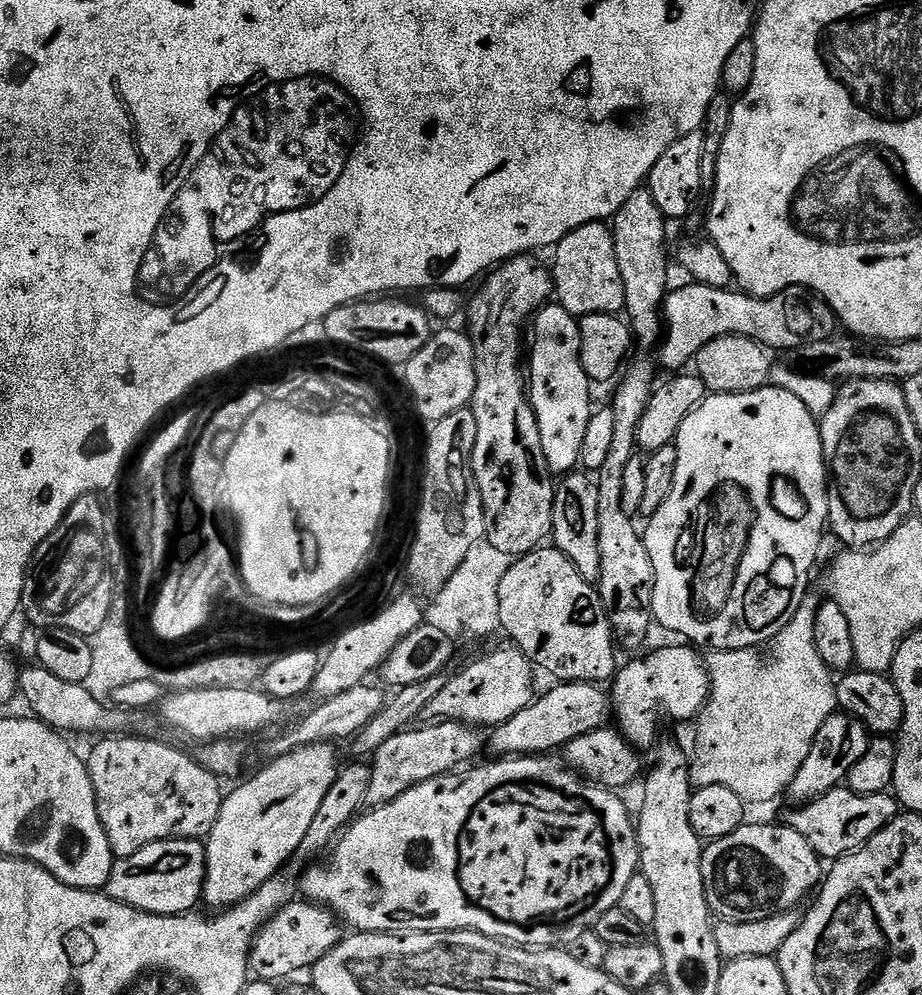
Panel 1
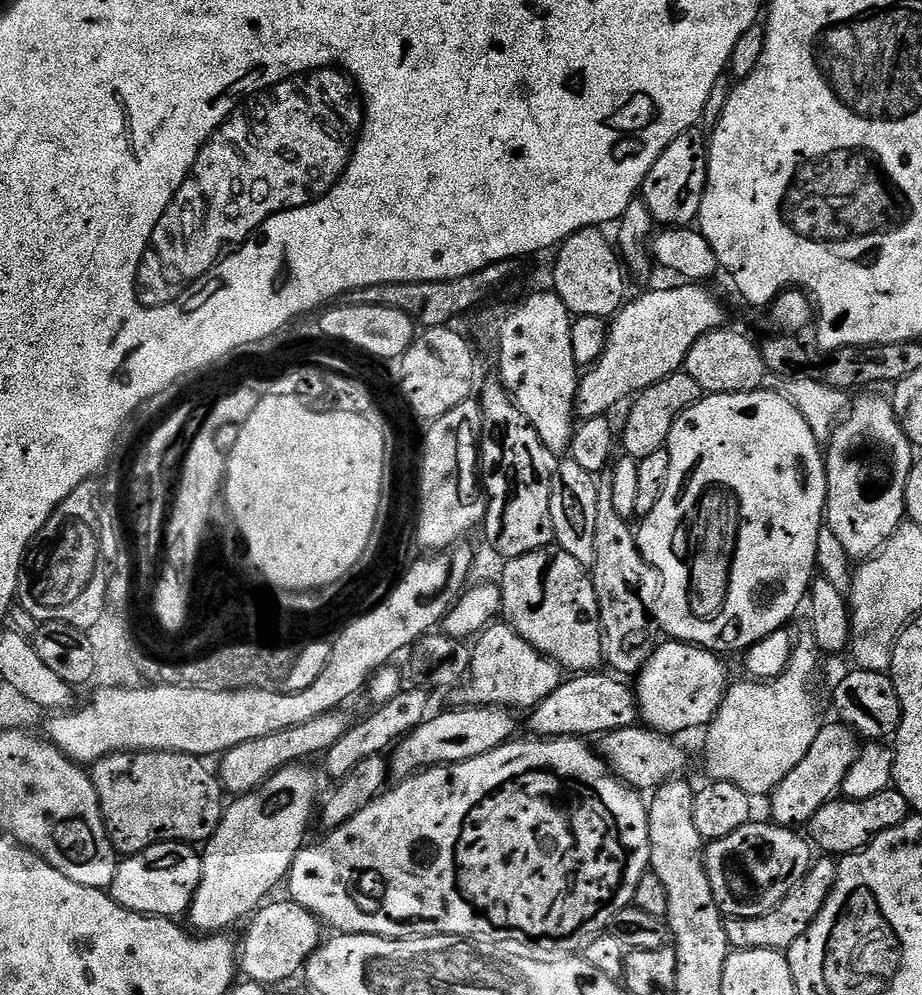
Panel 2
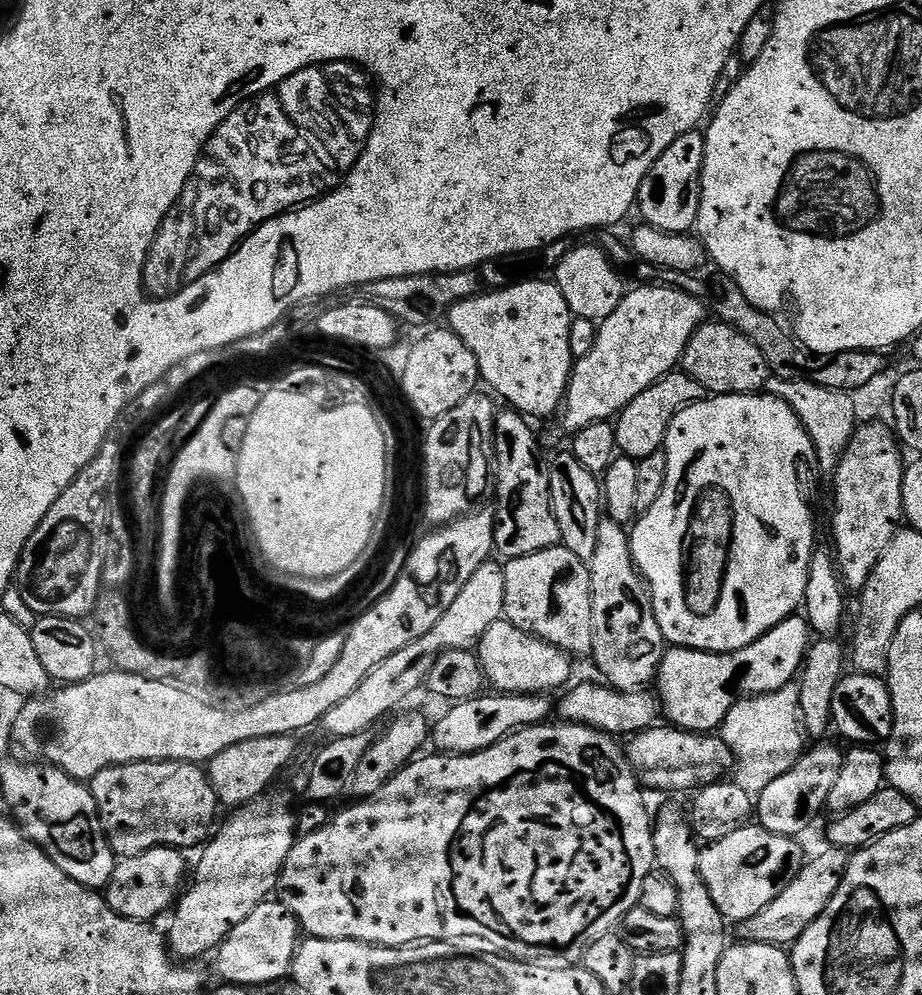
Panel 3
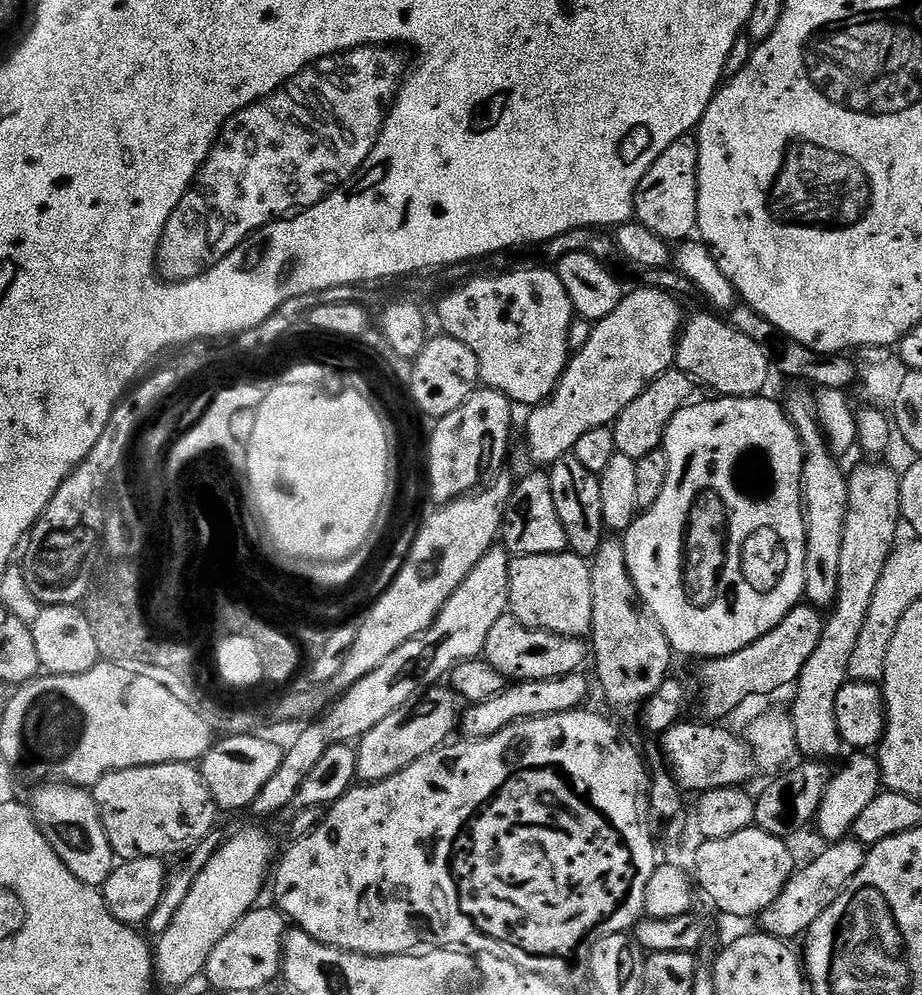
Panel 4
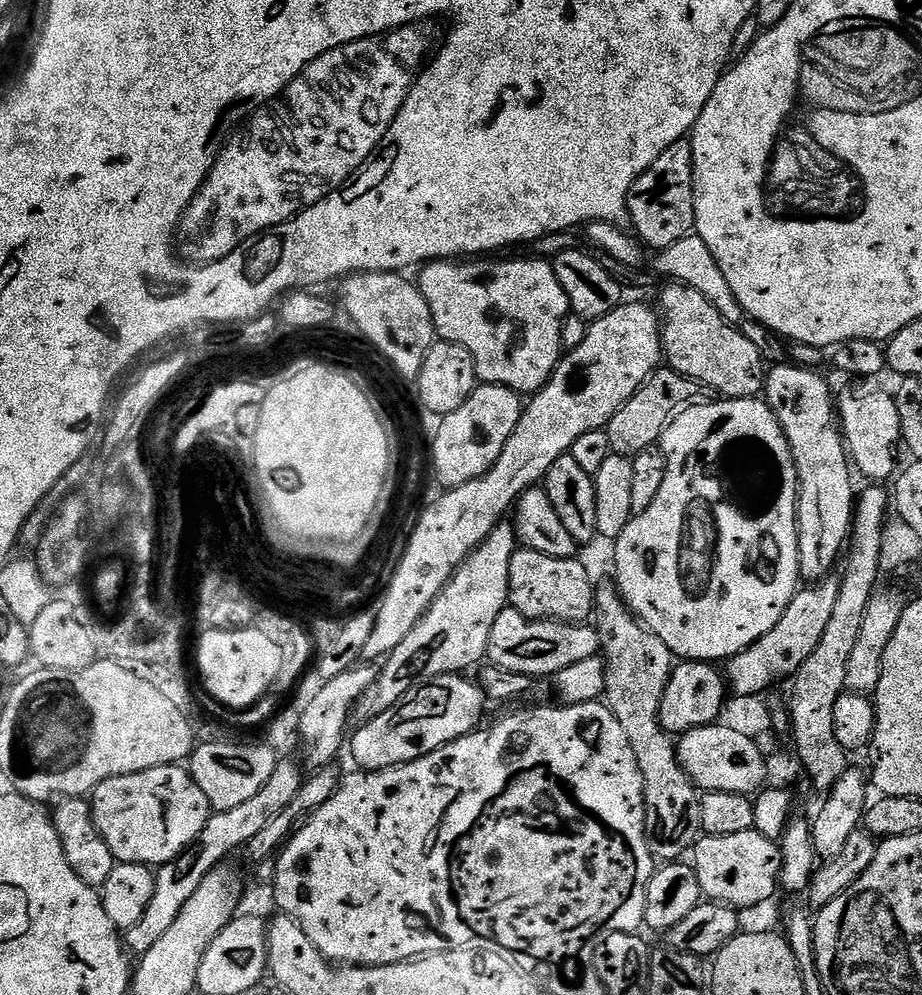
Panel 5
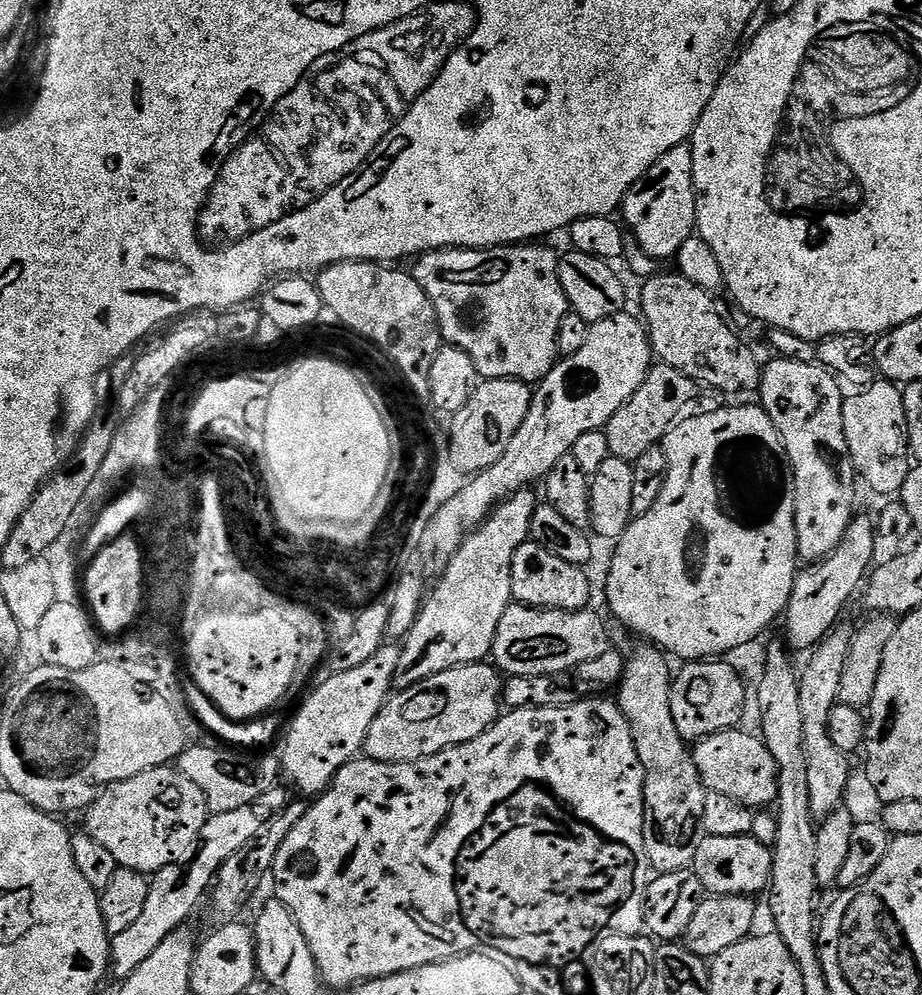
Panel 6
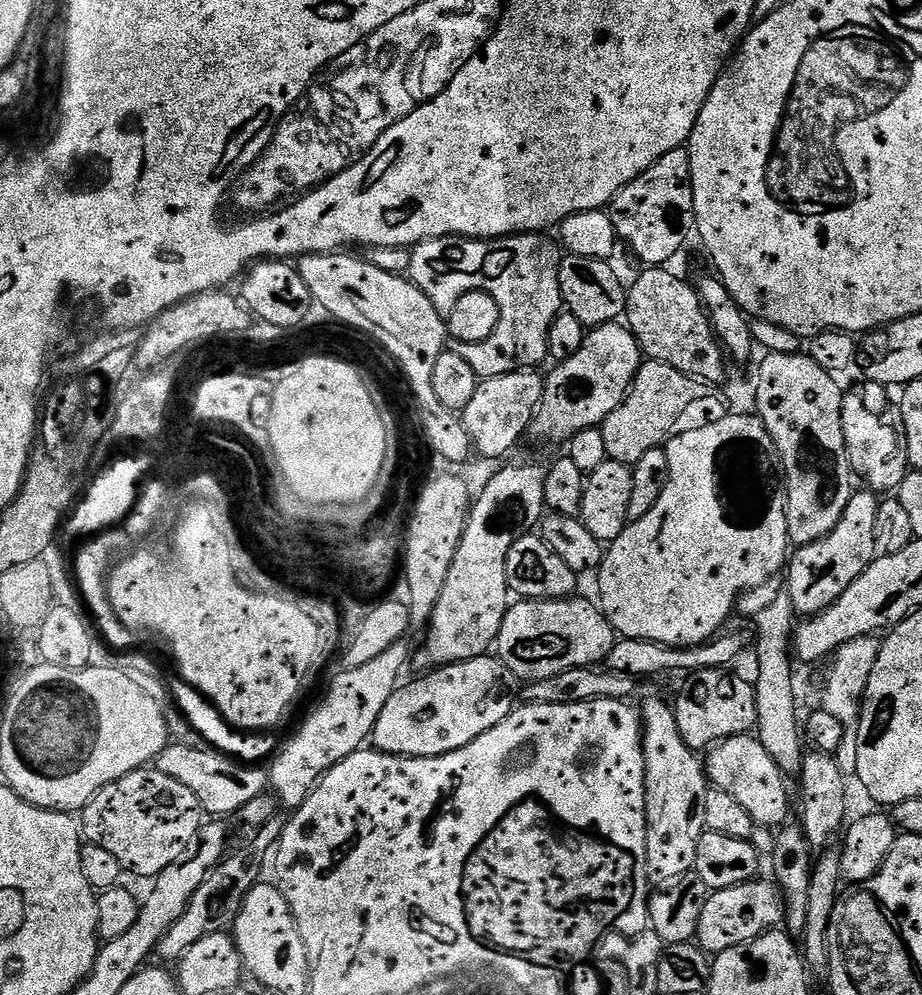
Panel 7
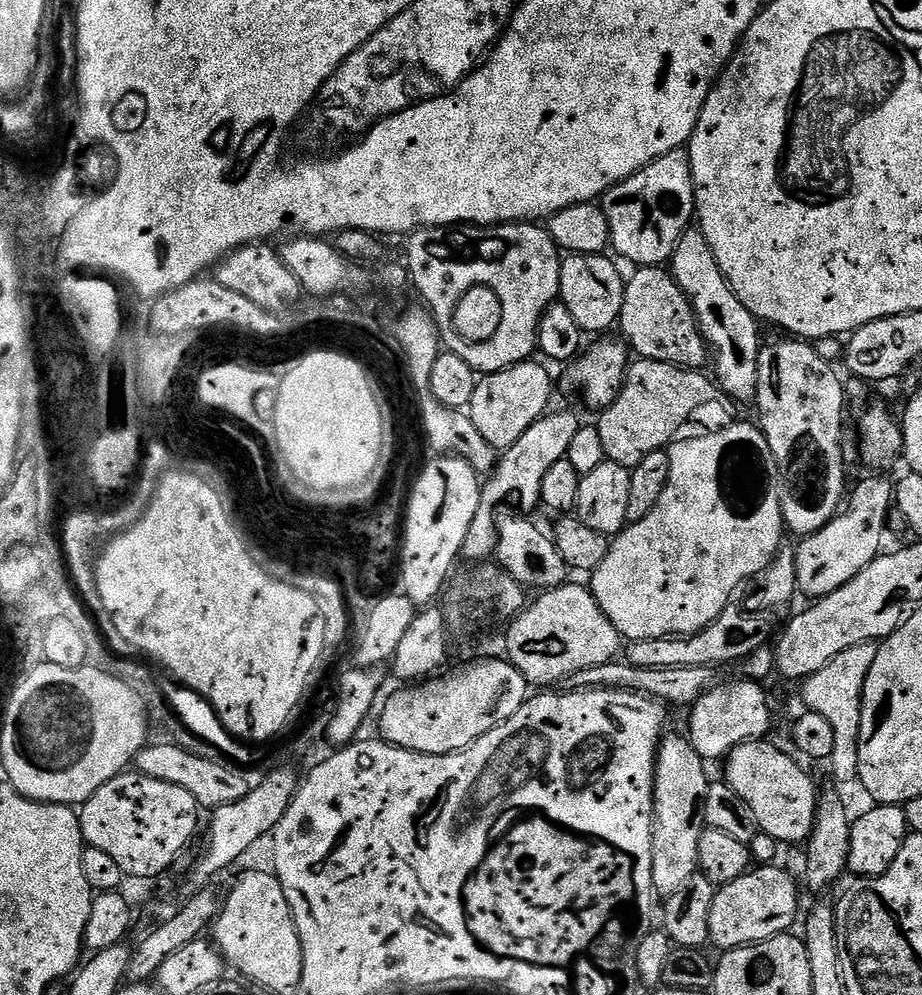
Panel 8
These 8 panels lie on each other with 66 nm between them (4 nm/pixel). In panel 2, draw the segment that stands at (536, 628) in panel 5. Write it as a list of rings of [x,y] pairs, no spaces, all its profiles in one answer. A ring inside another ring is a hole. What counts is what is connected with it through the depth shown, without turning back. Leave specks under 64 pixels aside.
[[[493,622],[475,637],[472,667],[463,684],[451,693],[453,705],[531,710],[562,682],[562,669],[526,642],[507,622]]]

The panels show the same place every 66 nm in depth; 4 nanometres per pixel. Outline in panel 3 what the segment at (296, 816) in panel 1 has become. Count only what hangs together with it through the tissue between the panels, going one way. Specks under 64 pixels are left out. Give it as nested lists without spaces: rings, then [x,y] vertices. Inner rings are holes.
[[[269,790],[229,816],[203,845],[196,877],[179,897],[171,913],[172,925],[166,928],[171,955],[184,962],[196,962],[207,952],[215,953],[230,930],[277,891],[280,871],[298,839],[292,800],[284,792]]]

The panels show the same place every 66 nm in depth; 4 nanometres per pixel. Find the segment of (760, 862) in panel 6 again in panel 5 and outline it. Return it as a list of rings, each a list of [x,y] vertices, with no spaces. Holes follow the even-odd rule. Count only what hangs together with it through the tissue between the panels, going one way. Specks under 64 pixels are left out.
[[[758,831],[725,836],[701,835],[691,849],[690,860],[695,867],[701,893],[721,906],[737,910],[756,908],[778,892],[782,870],[780,846]]]

